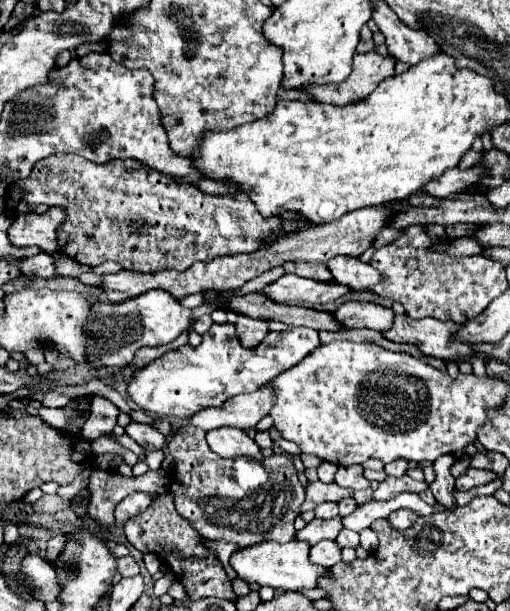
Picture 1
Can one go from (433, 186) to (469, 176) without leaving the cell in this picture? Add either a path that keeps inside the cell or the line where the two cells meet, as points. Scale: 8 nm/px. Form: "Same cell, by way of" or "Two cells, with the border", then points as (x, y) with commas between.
Same cell, by way of (446, 184)

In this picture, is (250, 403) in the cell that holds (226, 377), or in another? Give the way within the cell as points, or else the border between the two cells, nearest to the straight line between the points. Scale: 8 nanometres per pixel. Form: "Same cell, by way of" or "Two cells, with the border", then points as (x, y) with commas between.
Two cells, with the border (185, 420), (202, 409), (220, 407), (220, 405), (224, 404), (224, 401), (236, 395), (256, 392), (260, 390), (262, 385), (271, 382)

